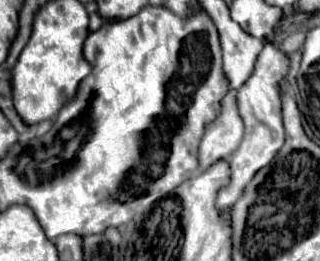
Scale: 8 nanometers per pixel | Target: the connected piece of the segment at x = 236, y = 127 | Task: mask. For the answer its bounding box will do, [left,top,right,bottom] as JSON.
[198,91,244,173]

